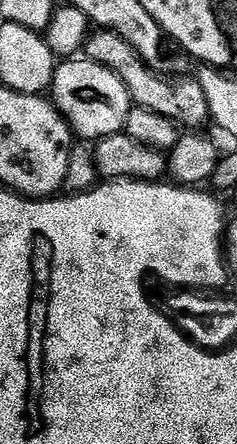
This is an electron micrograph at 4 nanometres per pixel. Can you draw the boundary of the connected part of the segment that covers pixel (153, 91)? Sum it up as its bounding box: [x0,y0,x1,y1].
[82,31,210,130]

